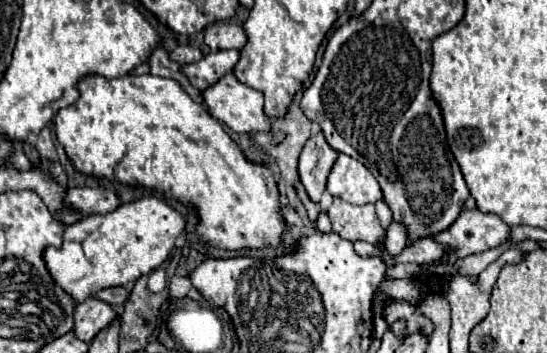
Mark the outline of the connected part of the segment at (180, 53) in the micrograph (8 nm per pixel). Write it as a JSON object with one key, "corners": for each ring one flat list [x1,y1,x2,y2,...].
{"corners":[[176,47,172,53,170,53,170,59,180,63,180,65,190,65,190,63,196,63,202,59,202,53,194,47]]}

